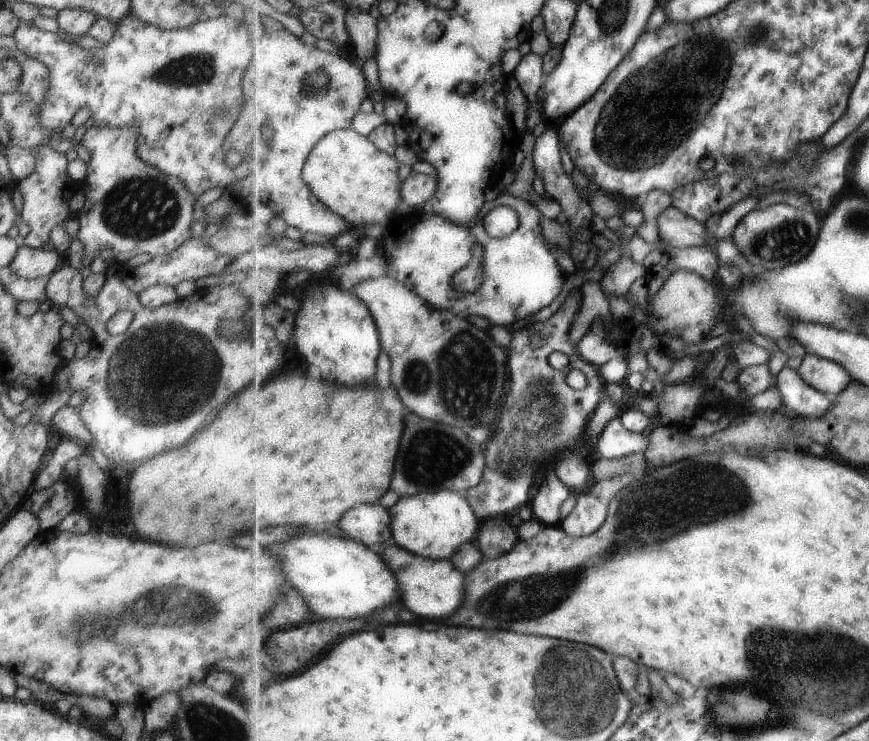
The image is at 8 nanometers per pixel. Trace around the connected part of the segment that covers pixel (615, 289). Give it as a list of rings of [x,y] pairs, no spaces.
[[[620,256],[620,260],[614,265],[609,266],[603,277],[600,278],[603,288],[617,295],[619,298],[624,298],[624,295],[629,292],[631,284],[637,278],[647,277],[648,269],[643,265],[633,262],[631,257]]]

